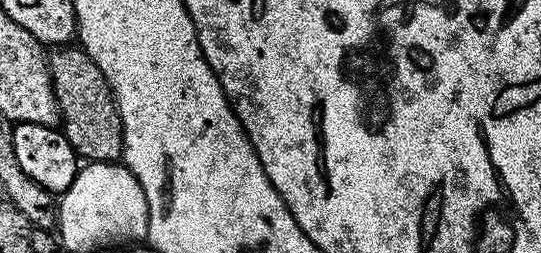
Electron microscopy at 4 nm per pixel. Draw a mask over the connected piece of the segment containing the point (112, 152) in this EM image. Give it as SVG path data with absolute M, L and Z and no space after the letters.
M62 45L49 52L48 71L51 73L56 104L60 109L63 133L77 156L87 162L119 162L124 151L124 126L101 67L83 48Z

